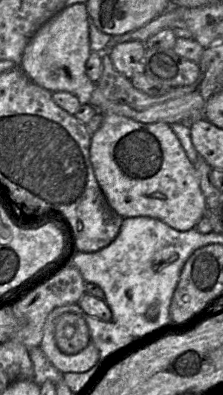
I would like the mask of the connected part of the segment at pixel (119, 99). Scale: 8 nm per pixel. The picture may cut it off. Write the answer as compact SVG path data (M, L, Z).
M100 53L101 76L91 95L89 104L101 113L114 113L131 118L141 123L164 122L190 123L195 118L204 118L203 110L206 100L197 90L197 82L191 86L176 87L160 96L150 96L136 89L130 79L119 73L113 66L108 53Z

